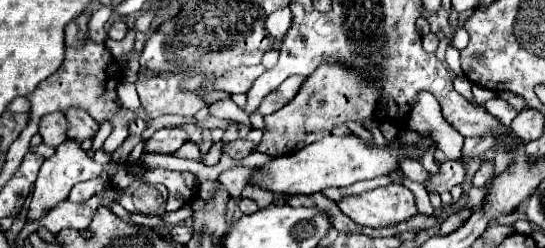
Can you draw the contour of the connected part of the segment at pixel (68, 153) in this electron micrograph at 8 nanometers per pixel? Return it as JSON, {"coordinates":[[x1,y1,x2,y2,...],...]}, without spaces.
{"coordinates":[[66,139,64,143,60,143,56,147,56,153,44,161,40,173,38,173,38,179,34,183,34,193,32,193,32,199,30,199,30,211,28,211,28,217,44,217,48,209,56,207,60,201,68,199,68,193,70,189,80,183,80,181,88,181,88,179,96,179,100,177,104,171,104,165,96,163,94,159,90,159,76,141,70,141]]}

